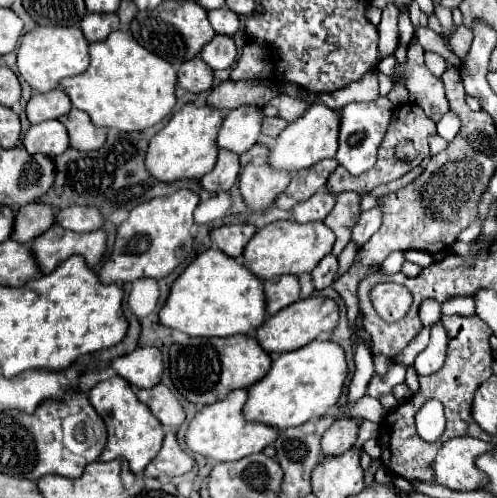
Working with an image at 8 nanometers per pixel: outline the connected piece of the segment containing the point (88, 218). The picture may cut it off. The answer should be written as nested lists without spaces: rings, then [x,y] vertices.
[[[67,207],[61,209],[55,217],[57,225],[61,225],[63,229],[69,231],[77,231],[77,233],[87,233],[87,231],[95,231],[101,229],[105,219],[101,217],[101,213],[97,213],[97,209],[89,209],[89,207]]]

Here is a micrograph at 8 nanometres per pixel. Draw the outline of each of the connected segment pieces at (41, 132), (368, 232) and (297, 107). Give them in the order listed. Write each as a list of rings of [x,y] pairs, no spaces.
[[[57,119],[31,125],[23,137],[23,145],[27,153],[45,153],[49,157],[61,155],[69,147],[67,129]]]
[[[377,203],[373,209],[365,211],[365,213],[359,217],[357,225],[353,227],[353,241],[361,247],[365,241],[371,239],[371,235],[373,235],[379,227],[381,227],[381,207],[379,207],[379,203]]]
[[[277,95],[275,99],[271,99],[265,107],[265,113],[267,115],[275,115],[275,117],[281,117],[285,119],[287,123],[295,121],[297,117],[303,115],[303,111],[307,109],[309,105],[305,101],[299,101],[295,97],[289,97],[289,95]]]

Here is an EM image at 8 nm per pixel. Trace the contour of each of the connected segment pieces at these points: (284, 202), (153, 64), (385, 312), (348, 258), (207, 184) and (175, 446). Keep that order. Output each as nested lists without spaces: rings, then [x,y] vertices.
[[[325,159],[325,161],[319,161],[317,165],[313,165],[309,169],[299,169],[291,177],[291,183],[281,193],[281,197],[277,197],[275,207],[289,211],[299,201],[309,199],[313,193],[317,193],[319,189],[325,187],[325,183],[327,183],[329,175],[335,171],[335,167],[337,167],[337,159]]]
[[[113,31],[107,41],[89,45],[91,65],[85,73],[61,81],[71,103],[89,113],[93,125],[121,131],[143,131],[163,121],[175,107],[175,69],[143,49],[129,31]]]
[[[397,283],[375,285],[371,291],[371,299],[377,313],[389,323],[401,319],[413,301],[411,293],[403,285],[397,285]]]
[[[350,241],[347,244],[342,253],[338,256],[339,271],[337,272],[337,275],[335,276],[333,282],[335,282],[341,275],[343,275],[343,273],[348,271],[357,255],[358,250],[359,249],[357,245],[355,245],[353,241]]]
[[[219,151],[219,159],[217,159],[215,169],[211,173],[207,173],[205,177],[201,177],[201,185],[213,193],[227,191],[235,185],[239,169],[241,169],[239,157],[233,157],[233,153]]]
[[[171,429],[171,431],[165,433],[161,451],[147,465],[143,475],[155,477],[155,479],[171,479],[171,477],[177,477],[177,475],[191,471],[193,465],[195,465],[193,457],[181,449],[181,445],[177,441],[177,431]]]

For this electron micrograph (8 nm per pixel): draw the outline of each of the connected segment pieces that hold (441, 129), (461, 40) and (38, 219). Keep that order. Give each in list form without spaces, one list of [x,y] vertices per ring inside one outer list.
[[[447,113],[447,115],[437,123],[437,133],[439,133],[447,143],[455,139],[457,131],[459,131],[459,119],[457,119],[453,113]]]
[[[459,25],[459,27],[455,29],[455,33],[451,35],[451,47],[453,47],[453,53],[455,53],[457,57],[465,57],[465,53],[467,53],[469,47],[471,47],[471,41],[473,41],[471,29],[465,27],[465,25]]]
[[[29,203],[15,209],[15,229],[11,239],[29,243],[53,225],[53,207],[45,203]]]

